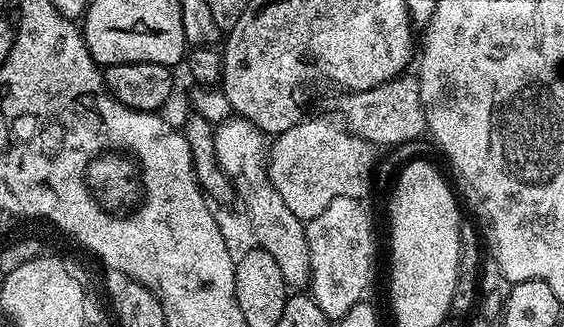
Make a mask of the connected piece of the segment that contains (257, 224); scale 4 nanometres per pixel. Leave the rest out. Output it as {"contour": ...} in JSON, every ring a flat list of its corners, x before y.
{"contour":[[231,117,214,128,214,148,220,169,230,179,237,202,246,206,246,219,250,222,253,242,263,247,276,260,280,273,284,273,287,288,302,289,310,282,310,258,306,223,284,205,284,197,270,179,268,170,268,136,252,121]]}

